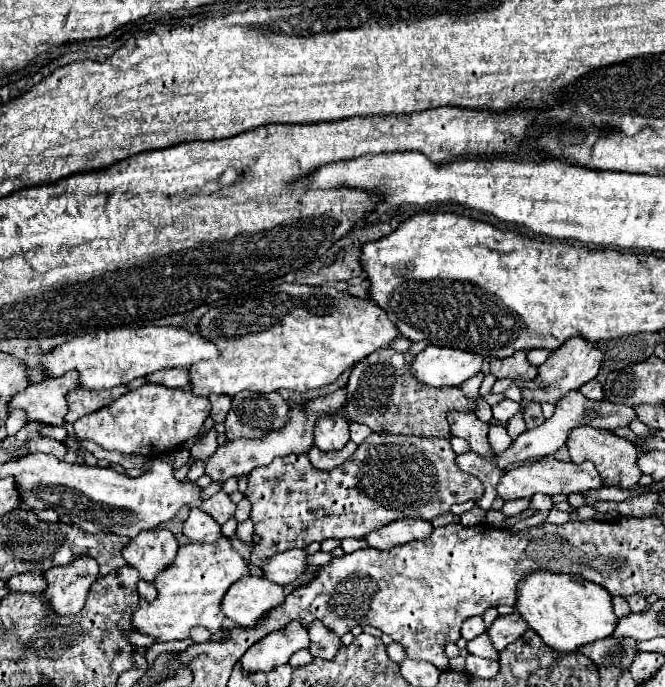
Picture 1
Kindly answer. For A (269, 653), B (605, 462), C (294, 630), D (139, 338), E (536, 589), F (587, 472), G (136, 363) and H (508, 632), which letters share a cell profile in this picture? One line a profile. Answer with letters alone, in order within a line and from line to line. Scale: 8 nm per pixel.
A C
B
D G
E
F
H

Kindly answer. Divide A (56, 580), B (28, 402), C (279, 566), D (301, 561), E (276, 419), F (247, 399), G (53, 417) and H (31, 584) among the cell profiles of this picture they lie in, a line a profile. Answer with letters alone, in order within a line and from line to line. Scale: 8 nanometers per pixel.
A
B G
C D
E F
H

